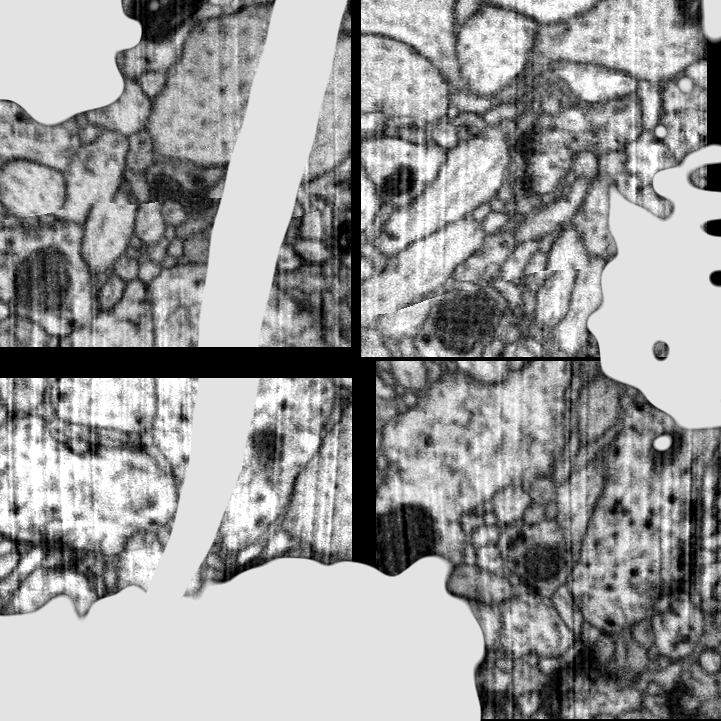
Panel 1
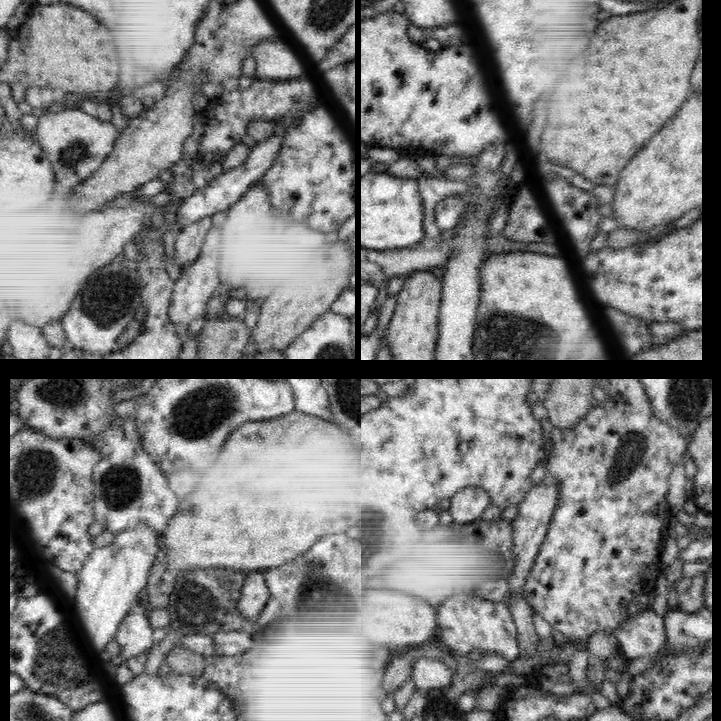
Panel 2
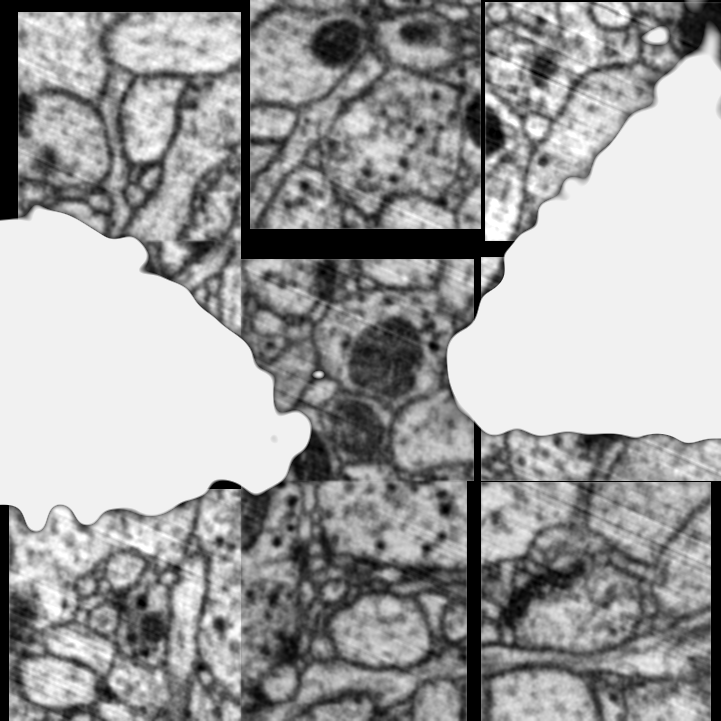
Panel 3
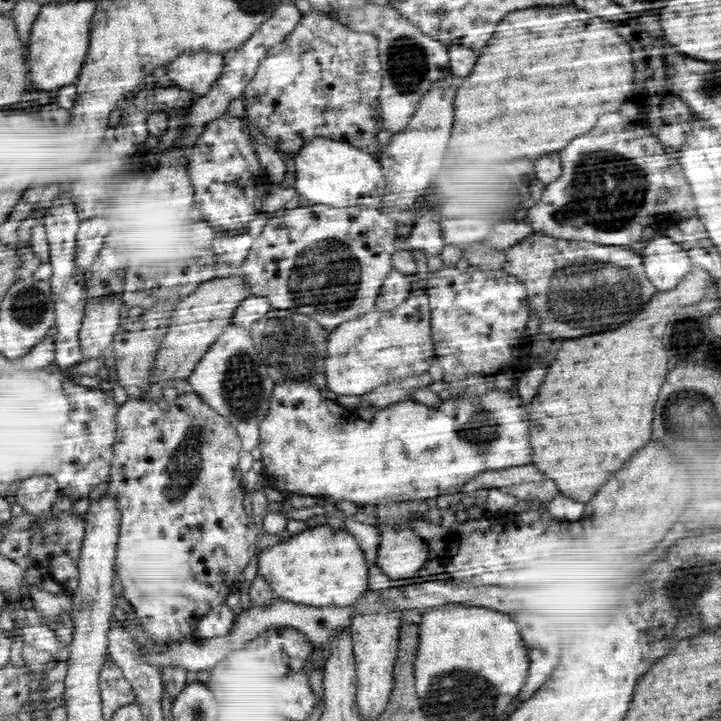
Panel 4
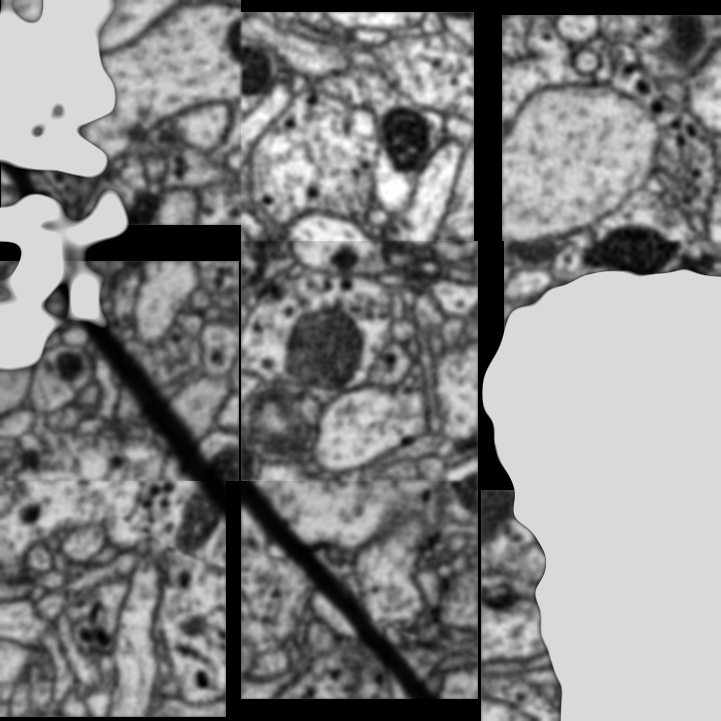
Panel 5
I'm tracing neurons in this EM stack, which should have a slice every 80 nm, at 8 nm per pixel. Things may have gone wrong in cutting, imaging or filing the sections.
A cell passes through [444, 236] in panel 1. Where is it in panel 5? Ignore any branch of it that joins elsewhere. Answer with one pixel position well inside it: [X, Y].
[2, 383]

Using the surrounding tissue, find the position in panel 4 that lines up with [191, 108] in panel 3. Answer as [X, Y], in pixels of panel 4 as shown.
[106, 30]

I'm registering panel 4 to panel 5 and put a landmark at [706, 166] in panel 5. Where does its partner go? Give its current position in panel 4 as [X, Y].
[674, 90]

